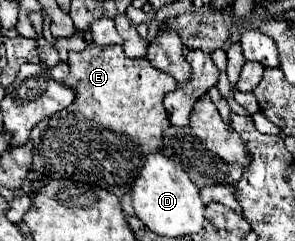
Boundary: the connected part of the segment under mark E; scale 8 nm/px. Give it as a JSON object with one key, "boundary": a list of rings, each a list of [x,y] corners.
{"boundary":[[[90,43],[84,51],[70,53],[68,65],[70,73],[62,79],[62,83],[74,89],[76,99],[62,113],[56,113],[54,117],[46,117],[46,121],[40,121],[38,131],[30,135],[34,153],[34,165],[30,167],[30,171],[42,173],[52,179],[72,179],[80,183],[98,185],[114,193],[116,197],[122,197],[130,193],[132,183],[146,161],[146,155],[158,151],[162,145],[164,129],[170,127],[162,99],[166,93],[176,89],[176,81],[174,77],[152,67],[148,59],[128,59],[122,47],[116,45],[100,47],[96,43]]]}

